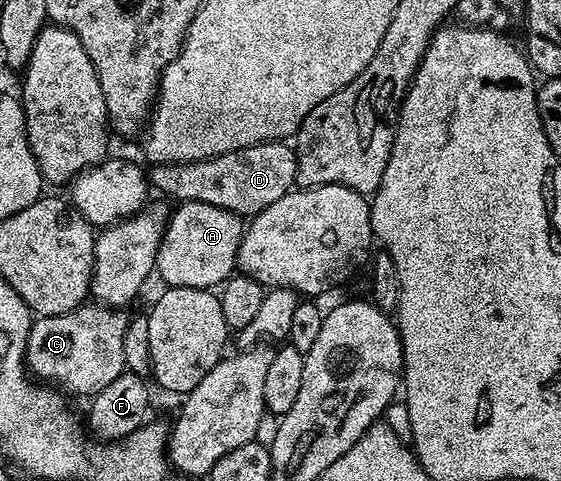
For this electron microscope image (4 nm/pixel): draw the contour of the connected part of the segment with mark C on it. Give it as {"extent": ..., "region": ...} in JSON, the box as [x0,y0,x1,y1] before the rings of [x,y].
{"extent":[25,305,128,397],"region":[[[84,305],[60,315],[44,315],[32,322],[25,366],[36,380],[50,381],[72,396],[94,397],[123,374],[128,312],[106,305],[91,306]]]}

